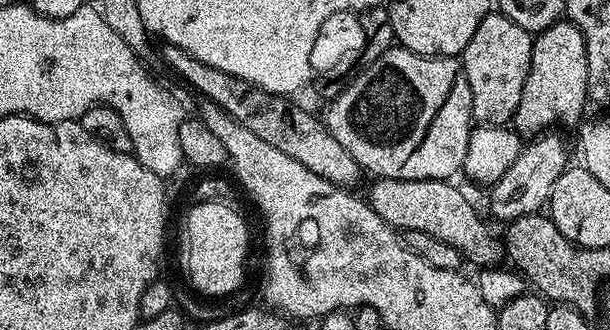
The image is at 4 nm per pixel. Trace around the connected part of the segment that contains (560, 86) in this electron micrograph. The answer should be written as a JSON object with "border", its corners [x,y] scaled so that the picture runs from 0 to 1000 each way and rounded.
{"border":[[[918,64],[900,76],[893,91],[875,109],[870,136],[870,194],[867,221],[861,233],[861,270],[854,270],[854,306],[844,333],[841,364],[843,394],[852,412],[875,415],[895,400],[908,373],[948,376],[957,358],[956,321],[964,321],[966,291],[962,285],[962,248],[966,245],[966,197],[959,161],[959,112],[952,112],[952,88],[934,64]]]}

